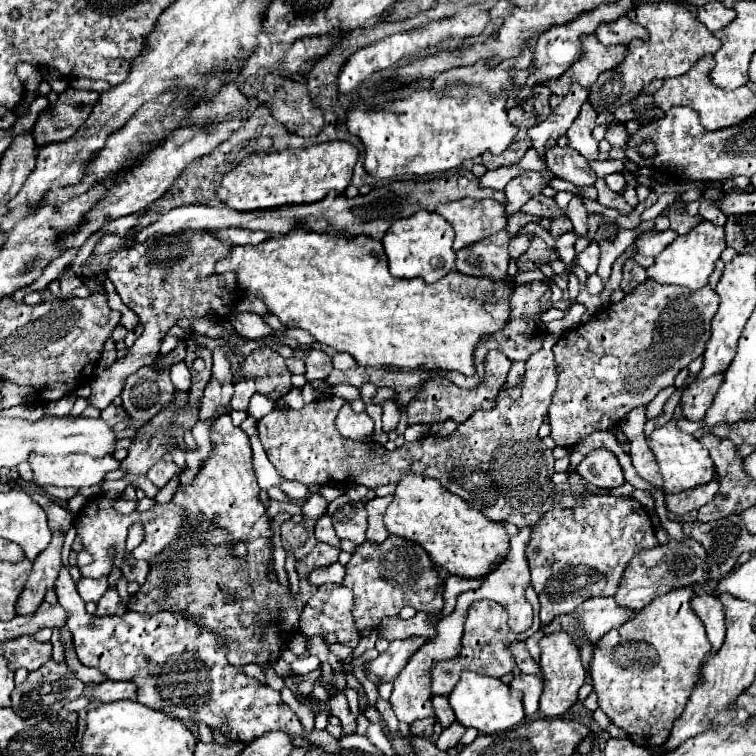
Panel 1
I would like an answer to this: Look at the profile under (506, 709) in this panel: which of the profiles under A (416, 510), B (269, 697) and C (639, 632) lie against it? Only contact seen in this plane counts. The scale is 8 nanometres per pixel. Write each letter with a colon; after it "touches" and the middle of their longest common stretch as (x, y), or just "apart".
A: apart
B: apart
C: apart

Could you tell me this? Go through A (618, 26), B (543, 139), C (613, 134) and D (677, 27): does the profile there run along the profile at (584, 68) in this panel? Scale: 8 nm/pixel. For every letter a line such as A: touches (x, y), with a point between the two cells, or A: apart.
A: touches (607, 45)
B: touches (575, 83)
C: apart
D: touches (611, 69)

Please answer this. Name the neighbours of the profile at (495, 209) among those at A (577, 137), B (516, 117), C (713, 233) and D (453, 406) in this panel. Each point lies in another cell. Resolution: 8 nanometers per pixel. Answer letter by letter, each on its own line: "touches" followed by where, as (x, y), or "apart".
A: apart
B: apart
C: apart
D: apart

